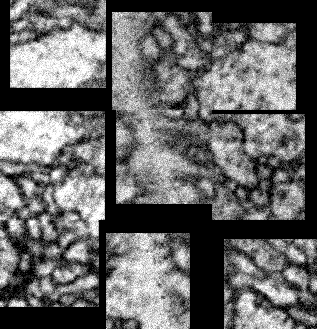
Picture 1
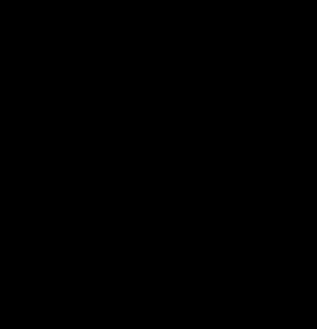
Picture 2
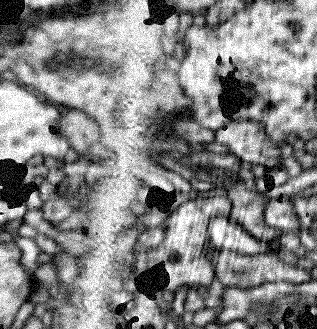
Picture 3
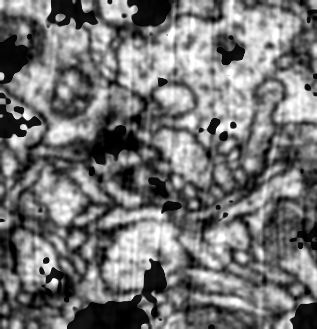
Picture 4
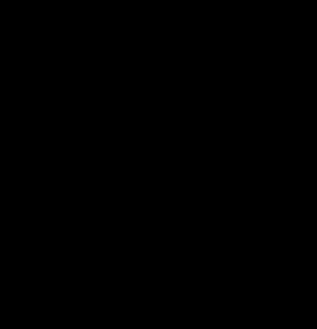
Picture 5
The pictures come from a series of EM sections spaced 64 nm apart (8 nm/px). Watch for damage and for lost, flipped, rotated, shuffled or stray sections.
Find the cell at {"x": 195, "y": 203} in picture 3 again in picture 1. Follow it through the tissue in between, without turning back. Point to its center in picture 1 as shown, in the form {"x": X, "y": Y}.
{"x": 133, "y": 290}

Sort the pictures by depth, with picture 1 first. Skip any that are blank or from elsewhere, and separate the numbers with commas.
1, 3, 4

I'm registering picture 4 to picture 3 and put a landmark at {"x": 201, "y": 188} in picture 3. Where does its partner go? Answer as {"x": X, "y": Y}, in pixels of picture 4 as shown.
{"x": 134, "y": 208}

